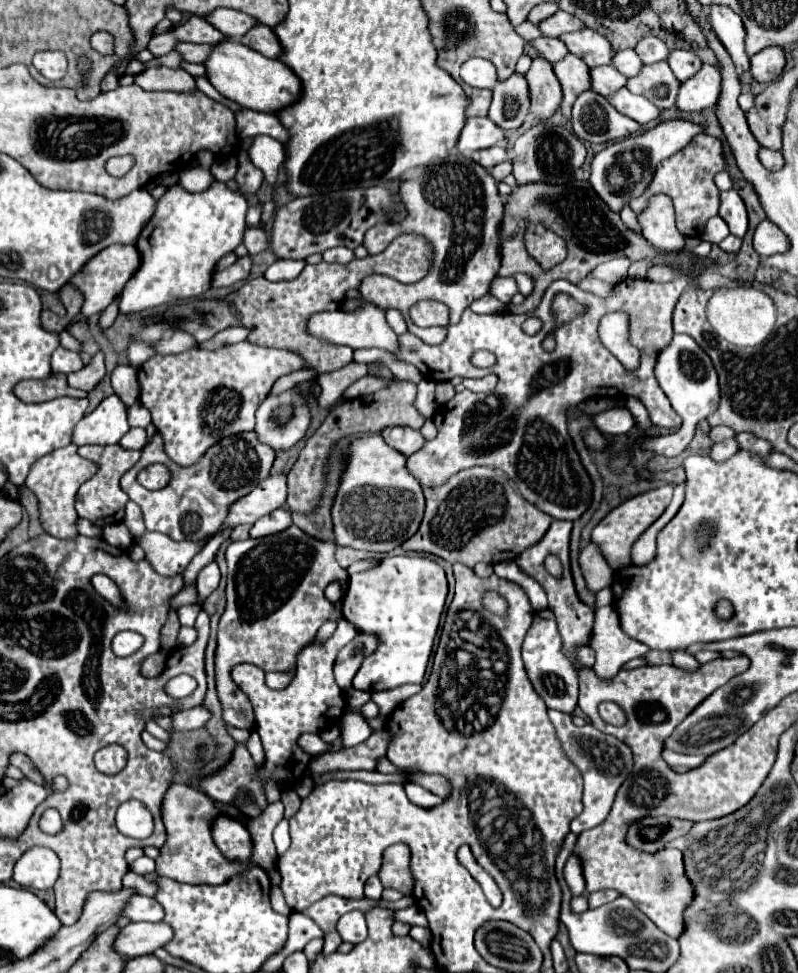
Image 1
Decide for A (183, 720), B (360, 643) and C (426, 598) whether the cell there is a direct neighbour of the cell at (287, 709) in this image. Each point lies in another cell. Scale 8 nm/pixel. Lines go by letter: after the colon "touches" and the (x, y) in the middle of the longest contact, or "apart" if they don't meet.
A: apart
B: touches (335, 661)
C: touches (351, 624)

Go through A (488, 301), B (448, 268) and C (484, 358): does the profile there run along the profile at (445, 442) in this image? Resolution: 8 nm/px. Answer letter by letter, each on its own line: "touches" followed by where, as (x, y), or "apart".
A: touches (485, 314)
B: touches (432, 326)
C: touches (483, 367)

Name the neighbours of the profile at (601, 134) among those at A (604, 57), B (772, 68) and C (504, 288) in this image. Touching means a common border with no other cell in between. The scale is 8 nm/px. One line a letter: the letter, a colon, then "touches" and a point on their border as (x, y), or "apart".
A: apart
B: apart
C: apart

